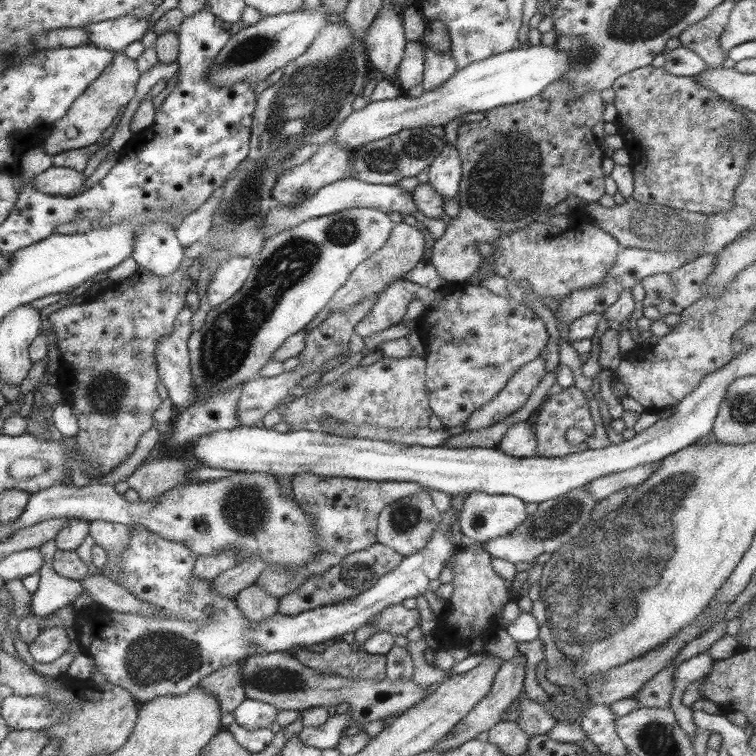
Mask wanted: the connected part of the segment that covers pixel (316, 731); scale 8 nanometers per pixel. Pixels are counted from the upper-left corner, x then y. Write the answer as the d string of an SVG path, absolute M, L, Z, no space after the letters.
M350 710L344 714L328 716L327 721L320 726L305 726L299 737L305 745L319 748L320 750L337 748L340 738L345 735L345 729L350 725L350 719Z

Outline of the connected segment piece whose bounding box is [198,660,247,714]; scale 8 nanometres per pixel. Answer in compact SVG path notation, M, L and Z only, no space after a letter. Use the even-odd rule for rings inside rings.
M237 660L228 667L221 668L204 679L200 679L199 688L213 694L218 700L224 714L234 712L247 698L241 679L241 664Z

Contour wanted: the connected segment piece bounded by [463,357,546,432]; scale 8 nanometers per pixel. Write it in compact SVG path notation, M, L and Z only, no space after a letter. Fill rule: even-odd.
M539 357L528 362L520 372L508 379L507 387L491 403L480 408L467 420L463 432L488 428L520 410L526 405L532 391L538 387L545 374L544 359Z

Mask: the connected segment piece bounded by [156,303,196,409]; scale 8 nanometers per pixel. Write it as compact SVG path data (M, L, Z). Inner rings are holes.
M183 304L178 315L174 333L166 335L156 347L156 360L159 364L160 382L168 389L168 395L177 408L183 408L194 399L196 390L192 386L191 350L188 350L192 310Z

